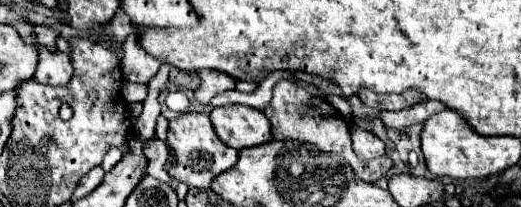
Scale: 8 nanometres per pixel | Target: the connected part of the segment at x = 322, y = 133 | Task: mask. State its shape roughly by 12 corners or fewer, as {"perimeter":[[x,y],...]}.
{"perimeter":[[279,81],[263,111],[273,139],[339,153],[365,183],[393,167],[359,159],[343,115],[293,81]]}

